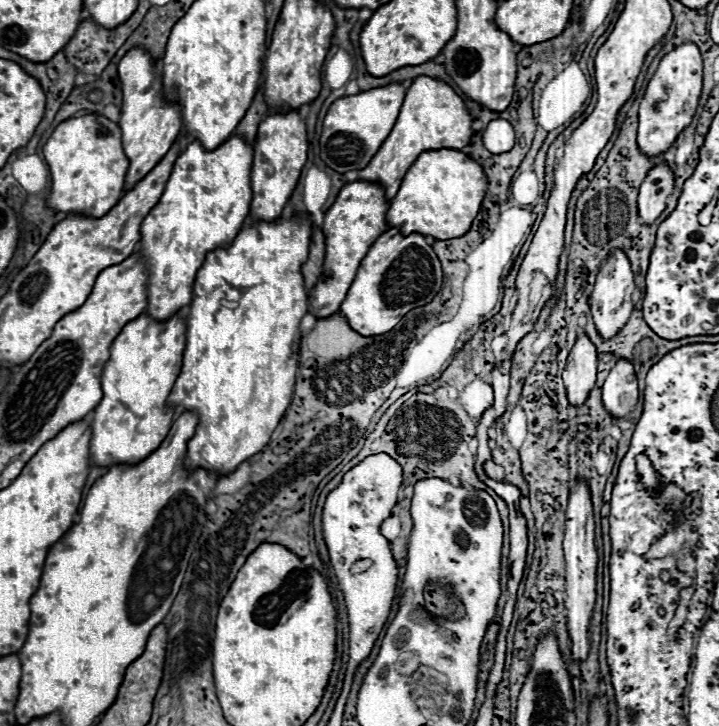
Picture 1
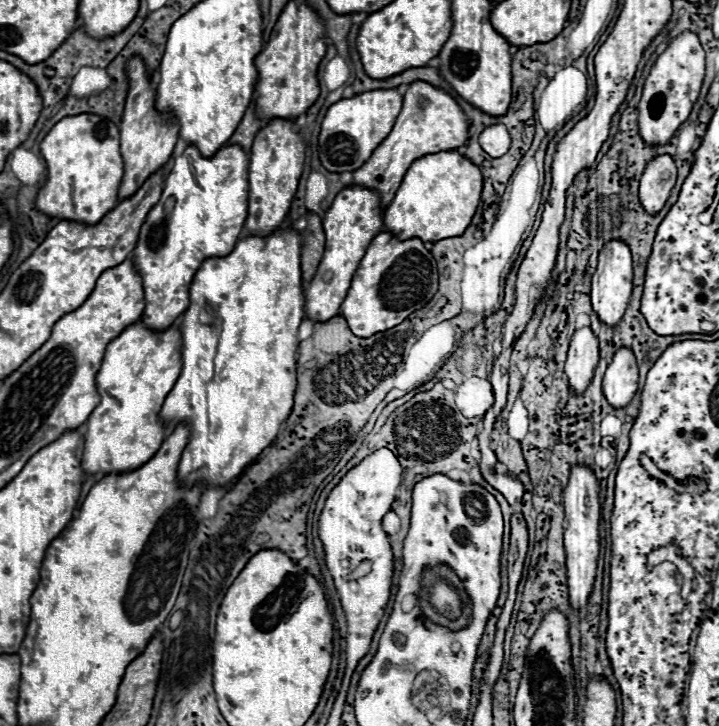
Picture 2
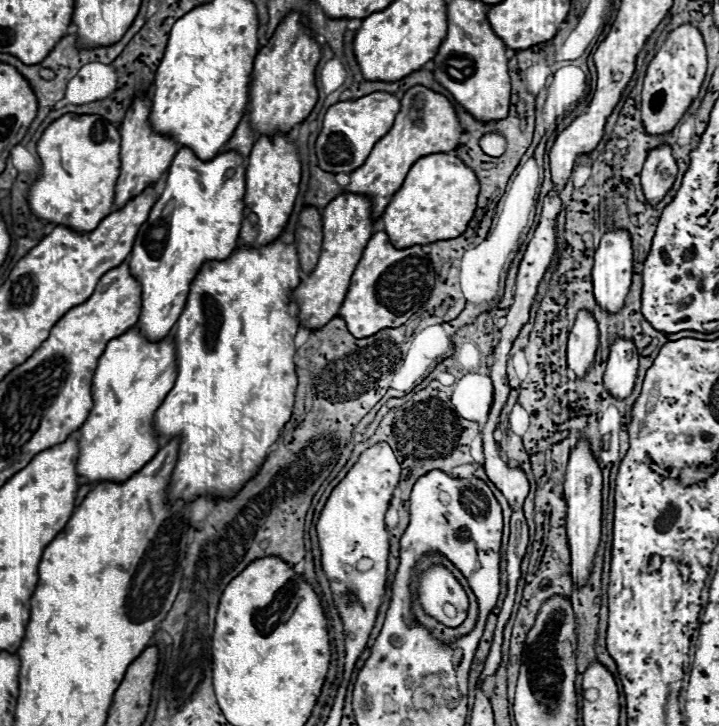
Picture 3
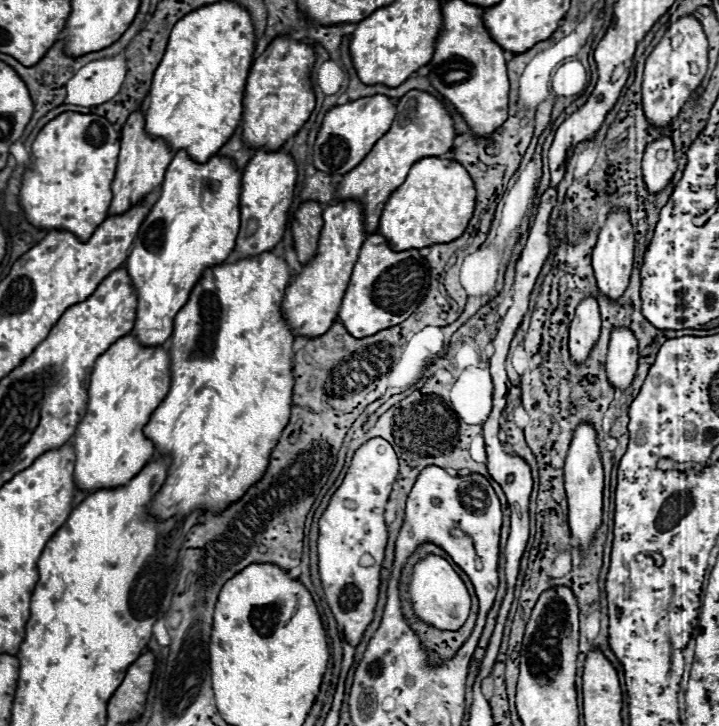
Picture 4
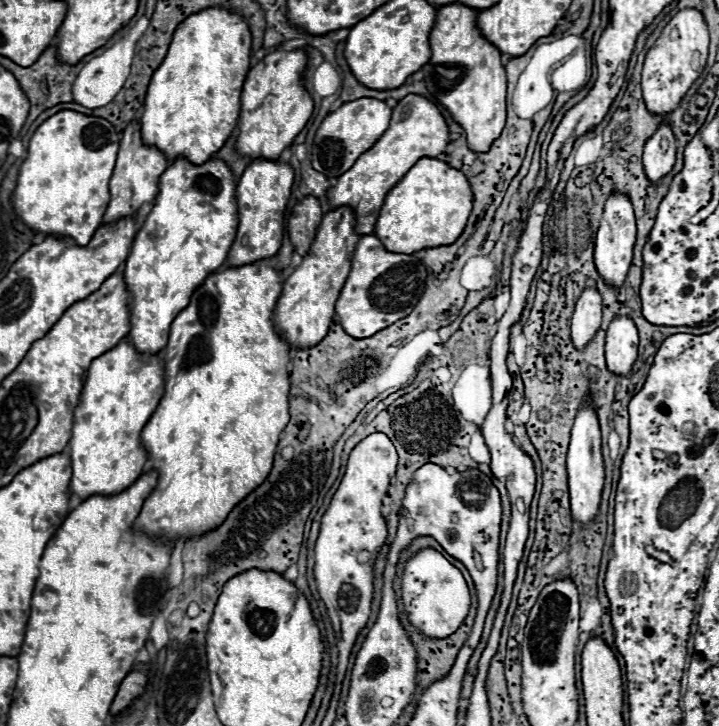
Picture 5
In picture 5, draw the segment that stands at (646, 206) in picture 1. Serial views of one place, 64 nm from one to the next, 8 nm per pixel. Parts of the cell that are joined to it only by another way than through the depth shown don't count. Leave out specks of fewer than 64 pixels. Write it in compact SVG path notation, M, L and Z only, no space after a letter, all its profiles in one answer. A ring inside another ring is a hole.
M660 124L656 134L644 146L644 172L652 184L670 174L676 162L676 138L668 124Z

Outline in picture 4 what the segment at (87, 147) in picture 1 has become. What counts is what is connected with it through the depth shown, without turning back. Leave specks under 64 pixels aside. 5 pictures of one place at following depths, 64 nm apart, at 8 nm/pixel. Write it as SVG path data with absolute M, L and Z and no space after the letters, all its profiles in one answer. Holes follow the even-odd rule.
M64 112L50 120L32 144L34 164L24 172L20 190L28 222L38 228L68 230L80 240L88 240L108 216L118 150L120 132L102 116Z

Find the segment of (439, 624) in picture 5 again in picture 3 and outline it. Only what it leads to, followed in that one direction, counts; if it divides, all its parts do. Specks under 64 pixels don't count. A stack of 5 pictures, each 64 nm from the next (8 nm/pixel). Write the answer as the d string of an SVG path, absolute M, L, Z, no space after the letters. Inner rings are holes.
M432 566L420 574L418 598L422 608L446 626L460 626L466 618L468 598L456 578L442 566ZM446 604L454 606L454 616L446 616Z

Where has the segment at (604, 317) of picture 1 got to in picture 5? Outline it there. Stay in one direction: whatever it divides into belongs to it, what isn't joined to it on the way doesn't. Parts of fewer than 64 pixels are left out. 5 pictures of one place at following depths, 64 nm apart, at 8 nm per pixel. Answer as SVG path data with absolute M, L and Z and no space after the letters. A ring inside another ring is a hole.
M614 192L604 206L604 216L600 220L600 228L596 234L596 248L594 248L594 264L600 274L600 278L612 286L622 288L622 282L626 280L626 274L632 266L632 248L636 240L636 222L634 222L634 210L630 200L624 194Z

